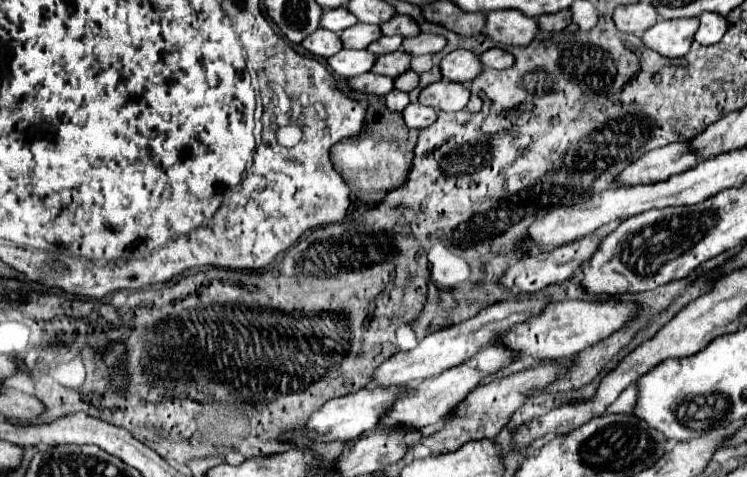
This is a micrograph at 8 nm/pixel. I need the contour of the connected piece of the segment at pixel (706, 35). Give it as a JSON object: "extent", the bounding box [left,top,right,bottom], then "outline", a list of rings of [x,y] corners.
{"extent":[695,13,731,45],"outline":[[[703,13],[699,19],[701,19],[701,25],[699,25],[699,31],[695,33],[695,41],[701,45],[713,45],[721,41],[721,37],[727,33],[731,25],[725,15]]]}

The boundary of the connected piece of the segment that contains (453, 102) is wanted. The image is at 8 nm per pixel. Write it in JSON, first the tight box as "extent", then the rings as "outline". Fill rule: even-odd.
{"extent":[419,81,469,111],"outline":[[[437,81],[425,87],[419,95],[419,103],[435,107],[437,111],[461,111],[469,103],[469,89],[453,81]]]}

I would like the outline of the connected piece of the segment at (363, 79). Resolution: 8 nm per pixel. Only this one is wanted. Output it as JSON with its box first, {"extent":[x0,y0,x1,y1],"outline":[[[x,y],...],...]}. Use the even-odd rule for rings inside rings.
{"extent":[349,71,395,95],"outline":[[[373,71],[361,75],[361,77],[353,77],[349,79],[351,89],[361,91],[361,93],[375,93],[375,95],[387,95],[389,91],[395,89],[395,79],[387,77],[387,75],[377,75]]]}

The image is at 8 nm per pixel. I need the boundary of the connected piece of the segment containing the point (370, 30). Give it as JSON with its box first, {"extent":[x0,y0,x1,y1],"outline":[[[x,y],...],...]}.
{"extent":[341,23,381,49],"outline":[[[357,23],[345,31],[341,31],[341,41],[345,49],[367,49],[373,41],[381,37],[381,27],[373,27],[367,23]]]}

